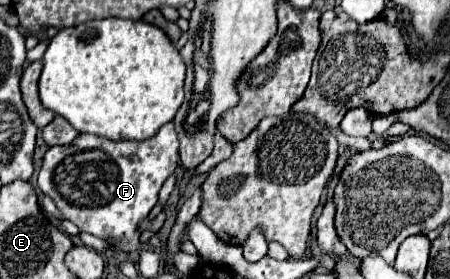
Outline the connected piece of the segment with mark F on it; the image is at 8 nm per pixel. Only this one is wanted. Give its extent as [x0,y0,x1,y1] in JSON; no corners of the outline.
[38,122,178,252]

